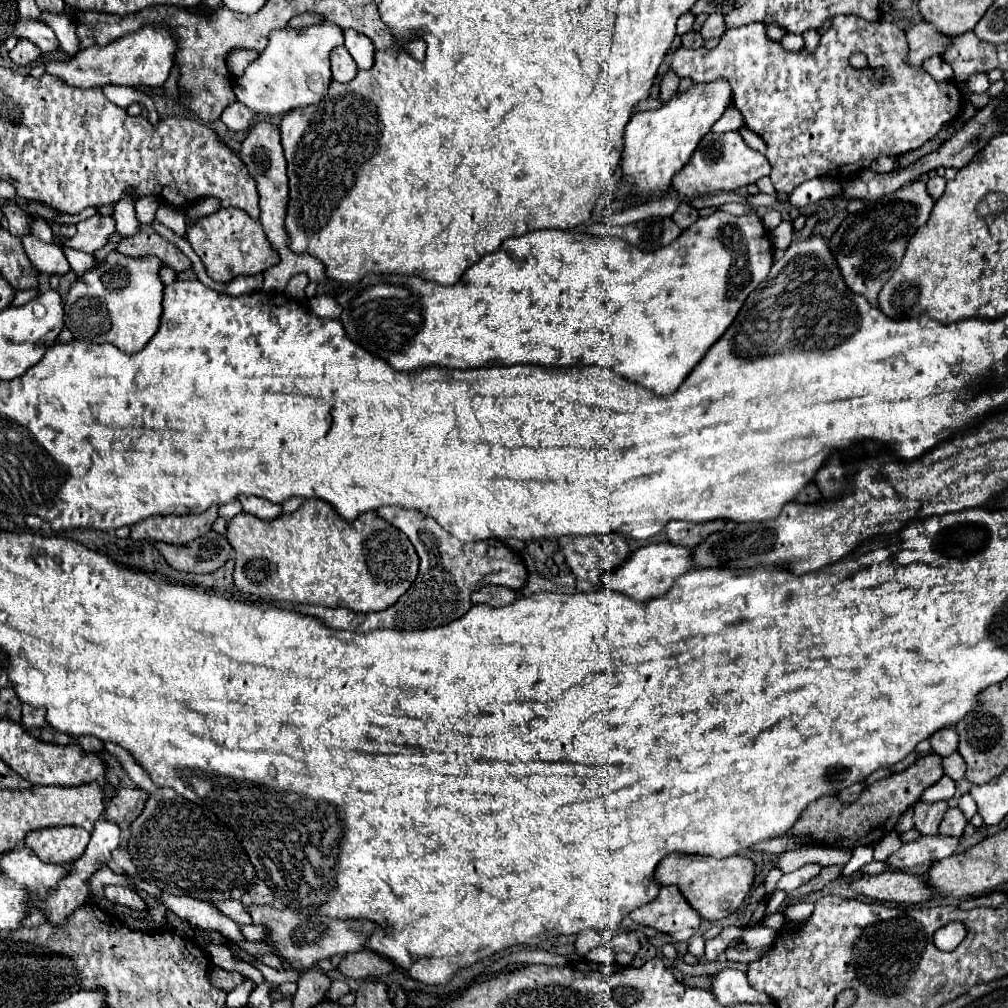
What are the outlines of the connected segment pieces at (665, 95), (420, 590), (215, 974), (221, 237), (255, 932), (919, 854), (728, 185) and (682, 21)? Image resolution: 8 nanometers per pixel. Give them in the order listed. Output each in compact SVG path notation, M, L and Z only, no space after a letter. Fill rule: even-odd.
M668 72L668 74L662 78L662 94L660 94L660 98L662 98L662 100L668 100L668 98L672 96L672 92L676 92L678 84L680 84L680 76L678 76L676 72Z
M384 506L376 512L380 518L388 520L392 526L396 526L398 530L402 530L410 542L414 544L418 558L420 558L420 570L418 570L418 578L414 580L414 584L406 590L406 594L400 596L400 600L380 612L368 612L368 614L356 614L350 612L346 608L324 608L324 606L304 606L304 604L294 604L294 602L272 602L272 600L262 600L256 596L248 596L242 594L244 602L248 604L270 604L270 606L278 606L284 610L292 610L296 614L304 614L304 616L312 616L318 618L320 622L324 622L326 628L332 630L350 630L350 632L368 632L368 630L376 630L376 628L392 628L392 630L424 630L424 628L436 628L436 626L444 626L452 620L458 620L462 614L466 614L470 610L470 596L476 590L476 582L480 582L480 588L488 586L488 584L496 584L496 586L506 586L510 590L520 590L528 578L528 570L526 564L522 560L522 556L516 552L516 560L514 562L504 562L502 556L502 544L498 542L476 542L476 544L460 543L458 538L450 536L434 518L418 512L418 510L406 510L406 508L398 508L398 506ZM484 554L496 554L496 560L492 562L492 566L488 570L480 570L474 568L478 556Z
M210 964L208 978L210 978L212 986L218 986L218 988L222 988L222 990L226 990L226 984L228 984L228 982L232 982L232 986L240 984L240 974L236 974L236 972L226 972L226 970L222 970L220 966L214 966L214 964Z
M220 208L214 214L196 220L188 228L186 238L192 244L194 252L200 256L206 268L206 274L212 280L222 284L228 284L238 276L260 274L270 266L276 266L276 262L280 260L278 254L272 250L260 226L260 220L250 218L248 214L244 214L244 210L238 210L238 208ZM236 214L240 214L240 220L236 220Z
M252 924L240 926L240 932L242 932L242 936L244 936L248 942L260 942L260 940L264 940L264 936L266 936L266 930L264 930L262 926L252 926Z
M920 836L914 842L902 844L898 852L888 858L892 870L908 870L912 866L924 862L938 862L950 854L954 854L960 846L960 838L952 836Z
M708 132L700 140L700 146L696 148L690 162L674 176L672 186L678 194L682 194L686 198L698 198L704 194L746 188L768 174L770 174L770 162L766 160L766 156L748 148L738 132L726 132L726 134Z
M692 12L682 14L682 16L678 18L678 28L676 28L678 36L684 36L686 32L690 32L690 30L692 30L692 24L694 24L694 14L692 14Z

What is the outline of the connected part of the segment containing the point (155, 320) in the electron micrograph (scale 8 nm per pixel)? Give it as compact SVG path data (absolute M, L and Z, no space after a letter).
M110 252L104 262L100 262L96 268L84 272L82 278L76 278L70 284L68 296L64 300L64 324L70 328L76 340L88 340L88 342L110 342L116 348L120 348L126 354L140 352L148 340L158 332L160 326L160 314L162 314L162 290L164 284L160 280L160 268L162 262L156 256L144 256L144 258L130 258L122 256L120 252Z

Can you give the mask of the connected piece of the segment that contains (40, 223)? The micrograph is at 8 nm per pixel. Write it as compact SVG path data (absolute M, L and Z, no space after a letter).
M32 218L32 236L36 236L42 242L54 242L52 228L42 218Z

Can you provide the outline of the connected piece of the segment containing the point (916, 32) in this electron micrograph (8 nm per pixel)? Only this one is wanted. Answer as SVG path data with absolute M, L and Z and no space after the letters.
M920 22L912 26L906 32L906 38L910 44L908 62L912 66L922 66L924 58L930 58L932 54L942 54L952 44L952 38L946 34L940 34L936 26L932 26L930 22Z

